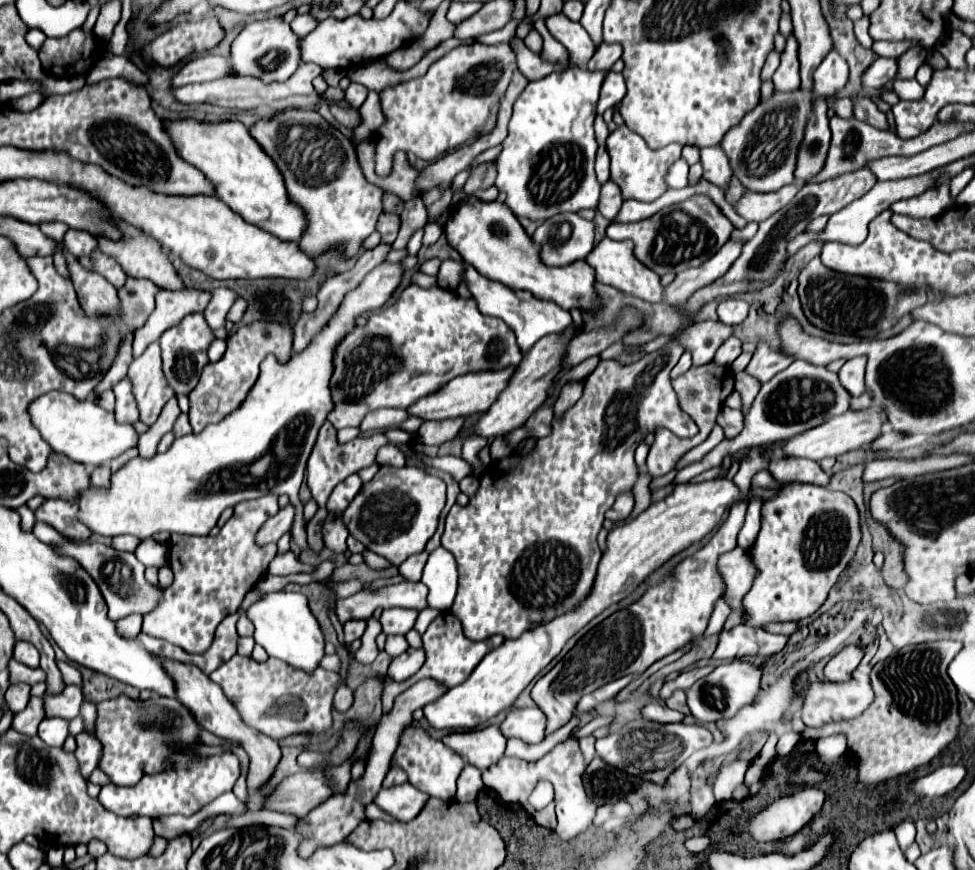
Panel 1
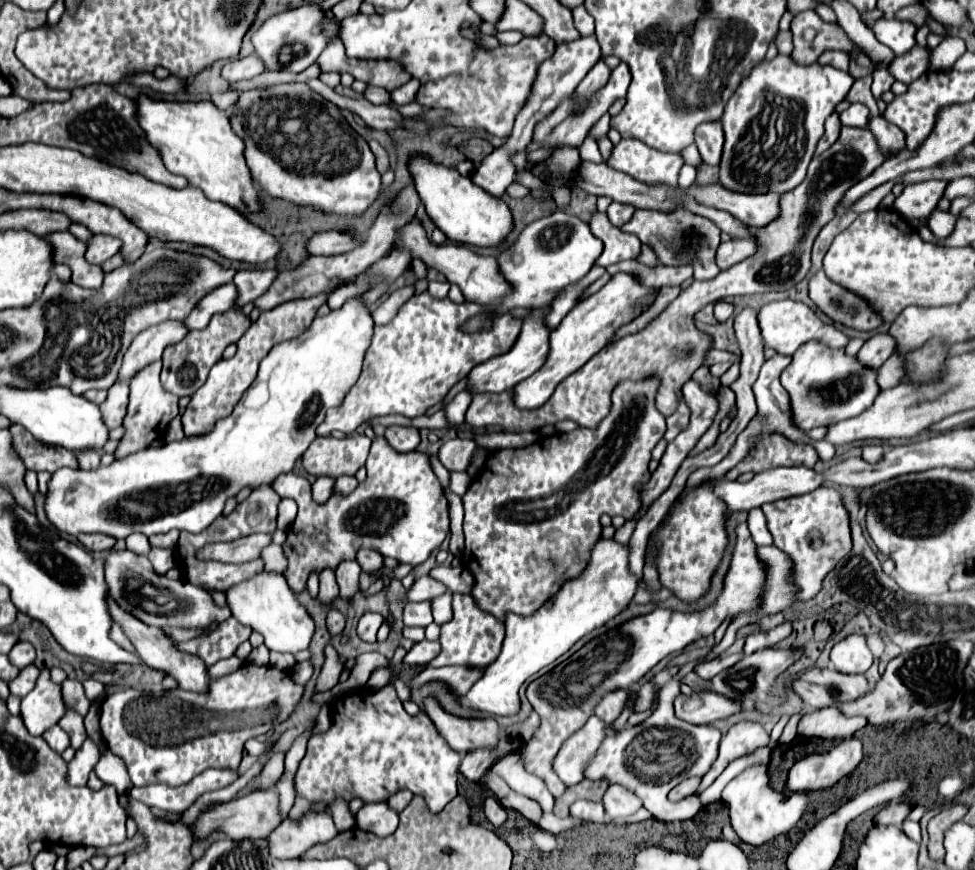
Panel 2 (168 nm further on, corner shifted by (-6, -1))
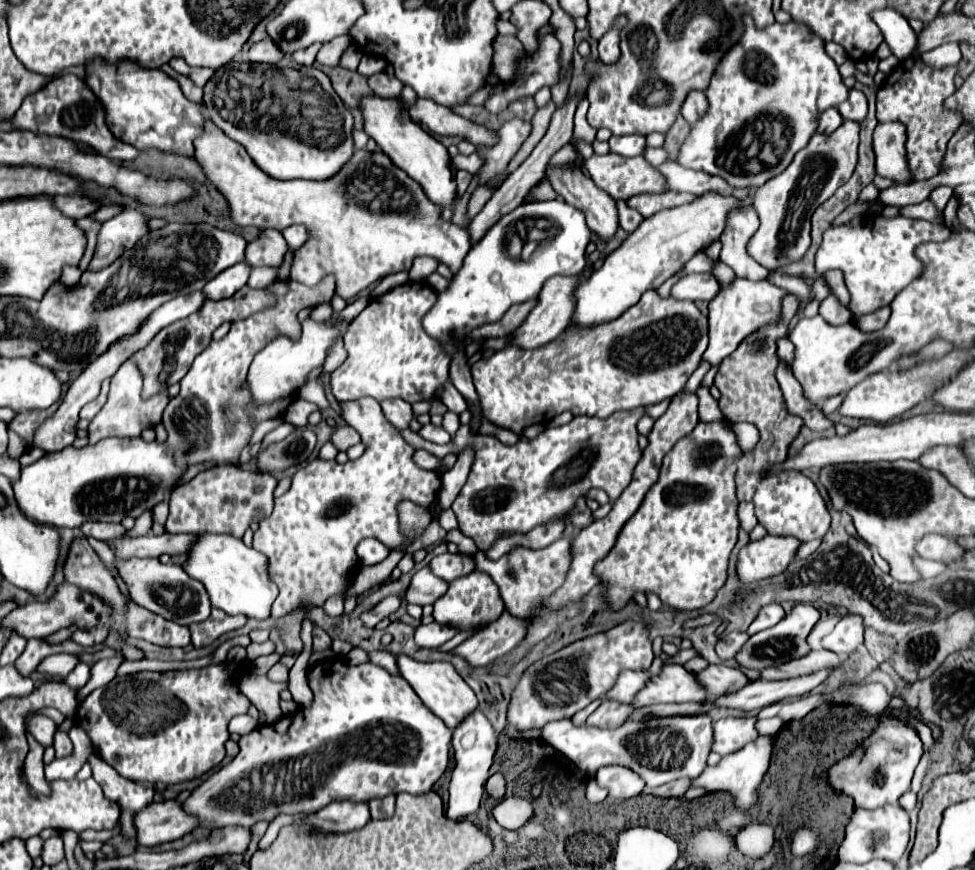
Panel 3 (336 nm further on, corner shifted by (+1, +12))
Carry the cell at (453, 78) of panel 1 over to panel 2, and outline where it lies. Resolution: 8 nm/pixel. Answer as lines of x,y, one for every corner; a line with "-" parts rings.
536,35
524,37
516,45
500,45
492,51
476,49
468,73
448,75
446,79
424,83
416,93
416,103
446,111
442,127
452,125
458,129
484,129
490,135
506,137
512,131
520,107
524,107
530,95
538,65
554,53
554,47
556,45
552,39
546,35

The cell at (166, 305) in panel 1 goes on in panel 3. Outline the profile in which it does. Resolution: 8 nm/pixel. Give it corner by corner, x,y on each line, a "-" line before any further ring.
241,262
239,266
231,266
231,270
223,270
223,274
215,276
203,290
207,292
207,298
211,300
227,298
247,284
249,274
251,274
251,266

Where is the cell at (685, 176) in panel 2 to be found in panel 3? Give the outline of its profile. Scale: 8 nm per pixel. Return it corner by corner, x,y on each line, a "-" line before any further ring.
647,146
647,154
643,154
643,158
651,164
651,166
659,166
667,160
667,152
663,148
649,148

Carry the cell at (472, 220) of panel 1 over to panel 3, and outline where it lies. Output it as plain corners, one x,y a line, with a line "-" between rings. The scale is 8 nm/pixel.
363,96
359,100
359,110
363,114
363,130
369,138
377,142
377,146
391,158
391,162
405,170
413,180
417,180
431,202
439,206
453,206
457,200
455,194
455,168
449,168
447,148
437,142
429,132
425,132
417,122
407,118
407,110
399,110
395,100
379,98
379,96

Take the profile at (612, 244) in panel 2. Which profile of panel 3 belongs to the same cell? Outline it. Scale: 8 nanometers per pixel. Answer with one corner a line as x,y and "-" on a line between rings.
549,166
545,170
545,176
549,178
549,182
553,184
553,188
557,190
557,194
571,206
575,206
577,210
583,210
585,218
587,218
587,226
599,236
599,238
609,238
615,234
617,226
619,226
619,216
617,216
617,206
615,200
599,190
595,186
595,182
591,182
589,176
585,176
577,166

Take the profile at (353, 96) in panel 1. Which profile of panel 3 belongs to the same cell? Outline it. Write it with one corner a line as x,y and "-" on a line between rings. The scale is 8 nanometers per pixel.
381,72
381,74
373,74
369,78
369,86
373,90
373,94
383,96
383,98
399,98
401,90
403,90
403,82
399,82
395,76

